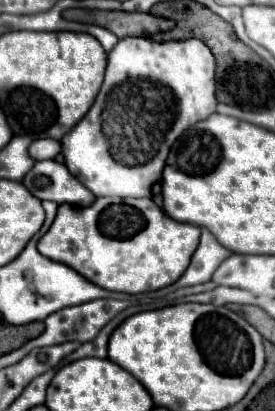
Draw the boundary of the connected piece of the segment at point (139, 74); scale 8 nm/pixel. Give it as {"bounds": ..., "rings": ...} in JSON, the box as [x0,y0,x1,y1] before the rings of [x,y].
{"bounds":[62,38,216,198],"rings":[[[124,38],[108,52],[106,78],[100,94],[88,114],[62,138],[64,162],[72,176],[76,176],[96,196],[118,198],[154,198],[160,194],[162,170],[174,140],[198,120],[216,112],[214,98],[214,56],[210,48],[196,40],[154,42],[150,38]]]}

